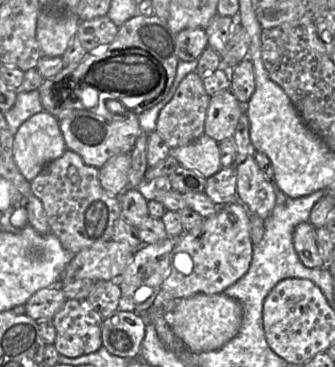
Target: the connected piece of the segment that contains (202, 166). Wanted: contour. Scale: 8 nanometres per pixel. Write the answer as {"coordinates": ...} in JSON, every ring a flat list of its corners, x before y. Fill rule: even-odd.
{"coordinates":[[205,134,187,145,171,149,171,154,180,165,205,178,213,176,222,168,219,142]]}

